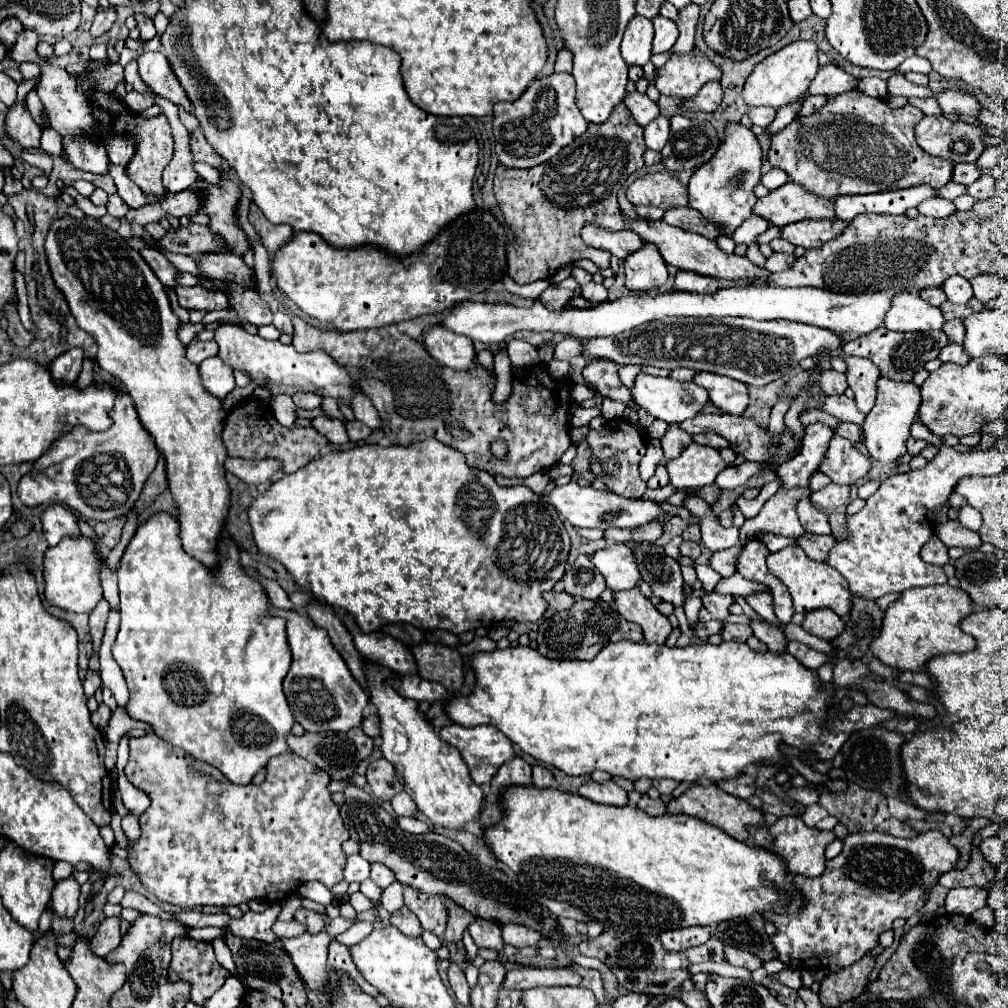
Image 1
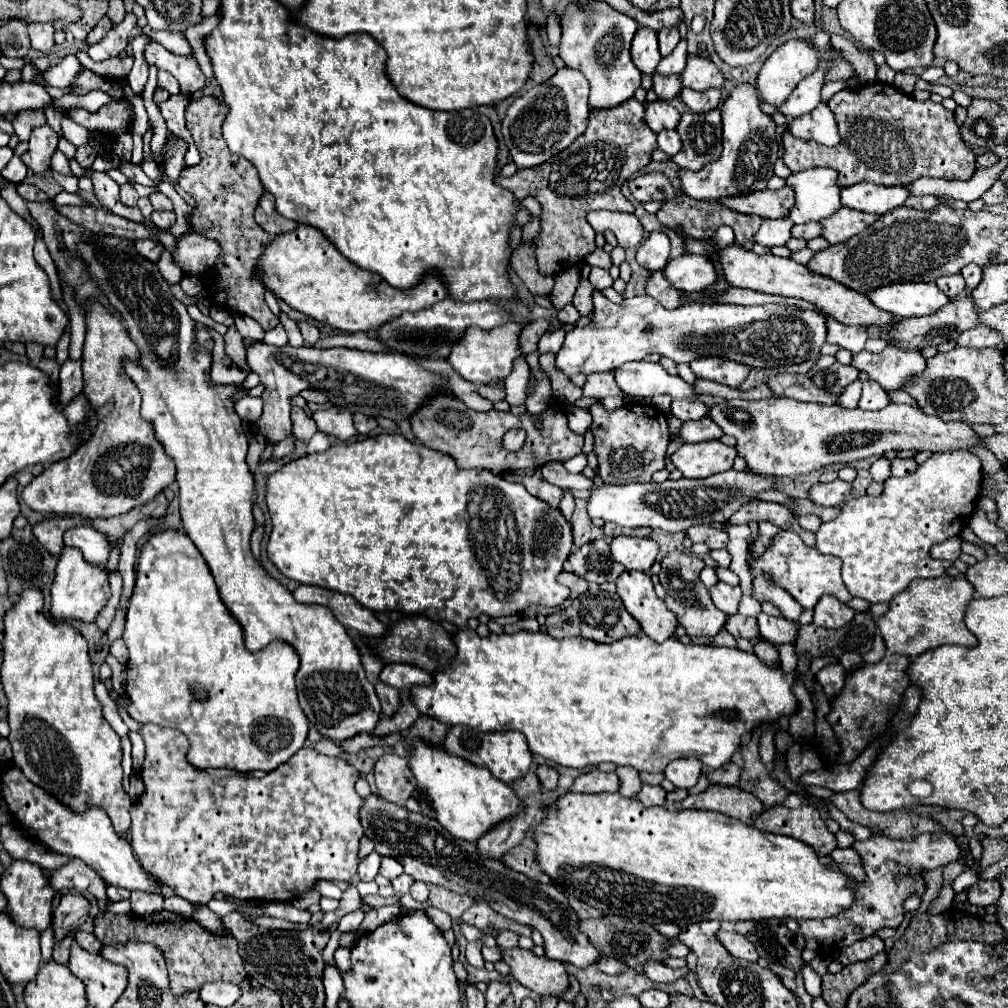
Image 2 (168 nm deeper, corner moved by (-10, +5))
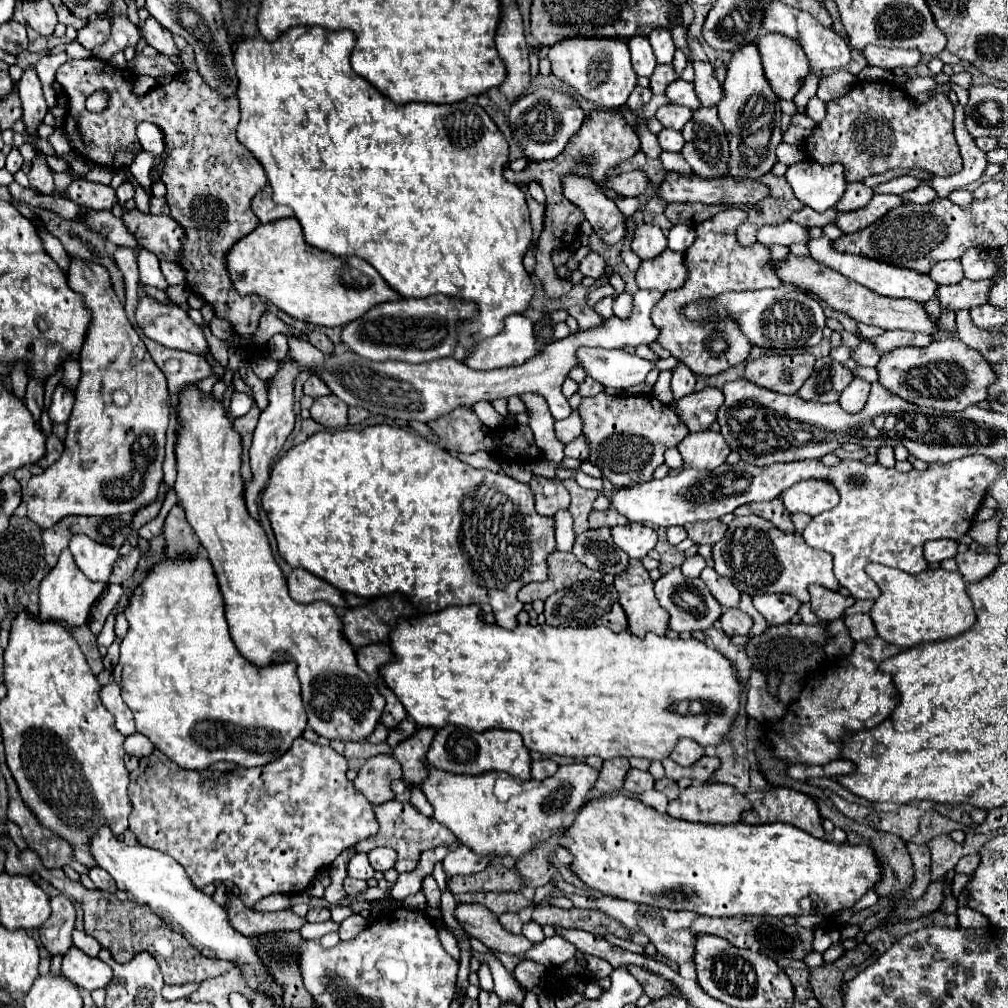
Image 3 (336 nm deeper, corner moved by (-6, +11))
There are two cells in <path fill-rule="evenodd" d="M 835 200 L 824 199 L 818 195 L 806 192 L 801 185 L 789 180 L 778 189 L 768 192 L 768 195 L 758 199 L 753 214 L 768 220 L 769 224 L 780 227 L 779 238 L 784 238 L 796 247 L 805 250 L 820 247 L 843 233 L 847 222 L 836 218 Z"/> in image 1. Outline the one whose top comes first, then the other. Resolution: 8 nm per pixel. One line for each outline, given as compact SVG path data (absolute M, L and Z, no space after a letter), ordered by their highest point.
M789 180L782 187L773 189L758 199L753 214L778 227L808 219L833 221L837 219L834 202L835 200L808 193L801 185Z
M841 219L827 220L804 220L780 227L779 238L784 238L796 247L805 250L820 247L843 233L847 222Z

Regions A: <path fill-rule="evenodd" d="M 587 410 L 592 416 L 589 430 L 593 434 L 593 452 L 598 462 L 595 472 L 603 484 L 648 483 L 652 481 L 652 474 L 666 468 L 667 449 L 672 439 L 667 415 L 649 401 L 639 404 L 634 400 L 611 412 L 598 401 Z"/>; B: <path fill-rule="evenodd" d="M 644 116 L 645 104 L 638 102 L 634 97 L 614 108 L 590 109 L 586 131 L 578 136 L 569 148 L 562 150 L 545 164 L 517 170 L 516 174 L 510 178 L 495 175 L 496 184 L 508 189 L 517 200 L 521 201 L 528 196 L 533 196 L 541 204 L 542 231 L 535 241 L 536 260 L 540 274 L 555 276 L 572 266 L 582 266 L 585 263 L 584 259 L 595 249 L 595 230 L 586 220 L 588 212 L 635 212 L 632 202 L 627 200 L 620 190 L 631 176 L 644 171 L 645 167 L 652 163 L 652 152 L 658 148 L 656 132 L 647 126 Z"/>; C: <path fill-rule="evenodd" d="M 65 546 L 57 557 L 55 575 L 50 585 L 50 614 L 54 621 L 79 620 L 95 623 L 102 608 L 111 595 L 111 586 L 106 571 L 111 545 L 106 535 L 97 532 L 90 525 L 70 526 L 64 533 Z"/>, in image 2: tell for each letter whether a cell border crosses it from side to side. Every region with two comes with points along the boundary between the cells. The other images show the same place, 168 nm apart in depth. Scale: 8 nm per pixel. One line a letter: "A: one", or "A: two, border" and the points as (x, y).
A: one
B: one
C: two, border (66, 547), (75, 547), (90, 563), (105, 570)

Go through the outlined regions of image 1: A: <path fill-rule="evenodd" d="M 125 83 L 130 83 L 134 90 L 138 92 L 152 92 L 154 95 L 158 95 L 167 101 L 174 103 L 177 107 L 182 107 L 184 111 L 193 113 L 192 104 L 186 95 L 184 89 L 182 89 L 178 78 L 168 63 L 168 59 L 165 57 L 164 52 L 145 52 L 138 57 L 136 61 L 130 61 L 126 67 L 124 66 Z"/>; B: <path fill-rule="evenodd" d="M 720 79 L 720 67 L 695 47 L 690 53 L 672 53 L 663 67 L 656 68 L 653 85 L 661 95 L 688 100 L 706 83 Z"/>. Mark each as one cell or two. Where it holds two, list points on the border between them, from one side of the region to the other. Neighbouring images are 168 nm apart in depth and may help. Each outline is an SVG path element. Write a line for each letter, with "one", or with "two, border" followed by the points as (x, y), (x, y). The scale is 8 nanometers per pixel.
A: two, border (137, 60), (139, 77), (151, 91)
B: one

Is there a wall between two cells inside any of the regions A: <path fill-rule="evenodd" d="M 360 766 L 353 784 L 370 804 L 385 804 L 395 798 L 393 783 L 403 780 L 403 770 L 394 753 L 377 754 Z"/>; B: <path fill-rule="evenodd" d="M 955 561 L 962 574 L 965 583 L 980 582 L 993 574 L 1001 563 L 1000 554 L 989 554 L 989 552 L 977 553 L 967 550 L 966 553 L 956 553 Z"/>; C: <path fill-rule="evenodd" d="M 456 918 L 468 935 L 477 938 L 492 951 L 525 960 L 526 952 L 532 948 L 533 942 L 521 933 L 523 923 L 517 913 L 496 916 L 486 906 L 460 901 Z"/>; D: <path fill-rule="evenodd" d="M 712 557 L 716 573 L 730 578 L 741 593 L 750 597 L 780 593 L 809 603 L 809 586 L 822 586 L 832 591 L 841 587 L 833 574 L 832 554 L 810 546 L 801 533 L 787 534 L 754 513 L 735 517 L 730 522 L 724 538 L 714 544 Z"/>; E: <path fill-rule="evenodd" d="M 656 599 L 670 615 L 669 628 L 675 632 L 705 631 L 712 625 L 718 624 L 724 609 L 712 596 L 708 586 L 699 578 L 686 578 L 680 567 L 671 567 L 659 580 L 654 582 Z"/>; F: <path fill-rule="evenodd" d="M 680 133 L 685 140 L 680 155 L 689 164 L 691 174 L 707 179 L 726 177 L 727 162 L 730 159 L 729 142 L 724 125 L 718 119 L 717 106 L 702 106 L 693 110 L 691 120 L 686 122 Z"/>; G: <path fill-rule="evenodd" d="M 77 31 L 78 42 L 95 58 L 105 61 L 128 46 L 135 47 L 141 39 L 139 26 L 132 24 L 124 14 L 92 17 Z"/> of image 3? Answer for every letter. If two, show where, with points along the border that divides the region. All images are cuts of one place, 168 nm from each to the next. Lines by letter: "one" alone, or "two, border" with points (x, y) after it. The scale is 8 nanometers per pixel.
A: one
B: one
C: two, border (498, 916), (497, 920), (506, 930), (516, 934), (520, 933)
D: one
E: one
F: one
G: two, border (110, 16), (109, 35), (105, 41), (96, 45), (91, 51)

